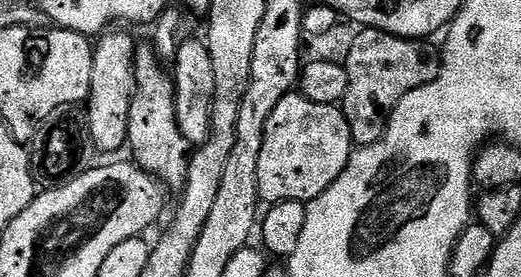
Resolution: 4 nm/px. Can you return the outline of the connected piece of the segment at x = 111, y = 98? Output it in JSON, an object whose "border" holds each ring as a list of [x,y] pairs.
{"border":[[[109,30],[95,41],[92,50],[90,95],[86,101],[86,119],[92,147],[97,153],[116,152],[128,142],[130,106],[136,93],[135,54],[138,40],[128,30]]]}

